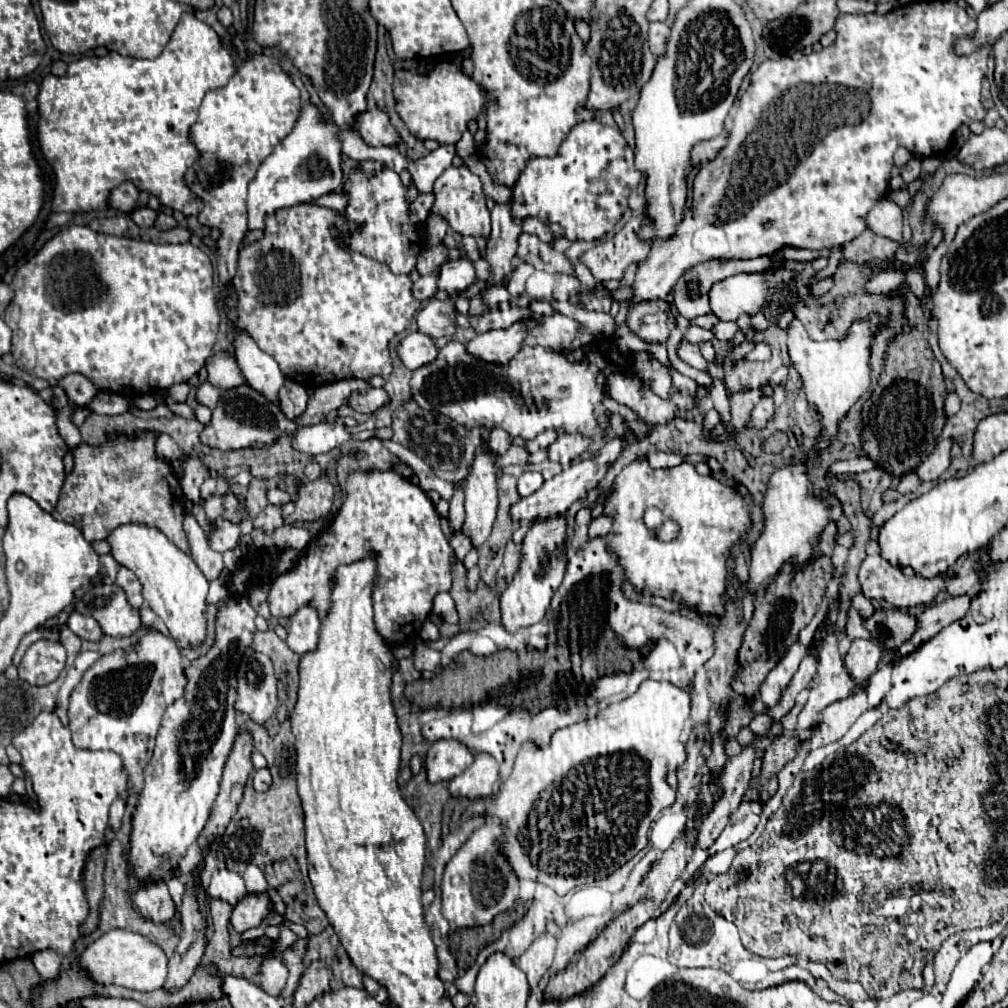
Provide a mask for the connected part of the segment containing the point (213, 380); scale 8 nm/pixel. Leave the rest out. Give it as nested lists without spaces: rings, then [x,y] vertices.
[[[216,352],[208,362],[206,362],[206,372],[208,372],[208,382],[216,388],[236,388],[244,384],[244,378],[240,374],[240,368],[234,360],[232,354],[228,352]]]

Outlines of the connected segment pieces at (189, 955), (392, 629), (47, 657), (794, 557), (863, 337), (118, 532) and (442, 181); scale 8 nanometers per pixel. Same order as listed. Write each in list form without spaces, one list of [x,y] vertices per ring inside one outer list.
[[[186,890],[184,902],[180,906],[180,914],[182,914],[182,934],[176,952],[168,962],[168,980],[164,984],[164,988],[168,990],[182,988],[188,982],[206,946],[204,942],[206,920],[204,920],[204,912],[200,910],[200,902],[192,898],[192,890]]]
[[[388,470],[388,472],[354,472],[346,484],[346,502],[342,504],[338,516],[330,524],[328,530],[320,532],[306,548],[304,556],[298,560],[292,572],[278,576],[268,592],[268,606],[270,614],[276,618],[292,616],[304,600],[312,600],[316,608],[320,608],[320,618],[328,612],[328,596],[332,590],[332,576],[334,568],[340,564],[350,564],[360,558],[366,558],[368,552],[374,550],[378,554],[378,576],[374,584],[374,622],[380,636],[390,644],[406,644],[410,638],[416,638],[422,622],[432,612],[432,598],[440,590],[450,590],[452,586],[452,572],[450,572],[450,556],[454,554],[442,528],[440,518],[436,516],[436,508],[432,500],[420,490],[420,486],[412,484],[404,476]]]
[[[38,640],[34,642],[18,668],[20,680],[26,680],[30,684],[50,684],[58,678],[66,662],[64,646],[56,640]]]
[[[788,464],[772,474],[764,496],[764,516],[766,528],[752,548],[748,582],[748,590],[752,592],[756,592],[766,578],[776,574],[784,560],[792,560],[792,564],[808,560],[808,556],[812,556],[812,548],[816,548],[816,536],[820,536],[820,528],[824,528],[824,524],[830,520],[830,510],[826,504],[816,496],[810,496],[810,476],[806,464]]]
[[[880,314],[870,316],[866,322],[858,322],[850,326],[850,334],[846,340],[836,342],[836,340],[826,340],[826,342],[814,342],[808,338],[804,326],[794,318],[788,324],[788,350],[792,364],[802,376],[804,382],[804,392],[808,400],[820,410],[822,414],[822,426],[824,426],[824,440],[816,446],[826,448],[828,438],[838,432],[838,422],[840,418],[848,412],[848,408],[868,390],[870,386],[870,368],[868,368],[868,358],[870,358],[870,334],[882,328],[886,320]]]
[[[128,522],[114,528],[106,542],[110,544],[112,558],[120,564],[130,568],[142,582],[144,600],[148,606],[162,618],[170,636],[178,640],[180,646],[198,646],[206,634],[206,594],[208,594],[208,580],[192,560],[192,556],[180,550],[164,532],[154,526]]]
[[[448,166],[434,184],[436,202],[432,214],[440,214],[454,232],[462,236],[488,236],[490,232],[490,212],[486,208],[486,196],[482,192],[480,178],[472,174],[466,166]]]

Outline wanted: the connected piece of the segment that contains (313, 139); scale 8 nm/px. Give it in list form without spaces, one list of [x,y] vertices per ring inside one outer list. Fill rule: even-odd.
[[[314,104],[302,108],[294,130],[276,146],[272,156],[268,156],[252,182],[248,184],[248,230],[262,230],[264,216],[304,202],[312,202],[328,192],[342,188],[342,168],[340,168],[340,142],[336,124],[326,122],[328,114],[322,114]]]

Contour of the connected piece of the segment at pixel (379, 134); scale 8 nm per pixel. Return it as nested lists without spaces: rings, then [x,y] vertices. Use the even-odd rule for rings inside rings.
[[[380,108],[366,110],[364,116],[358,116],[358,124],[360,124],[360,134],[372,146],[394,146],[400,140],[386,112],[382,112]]]

